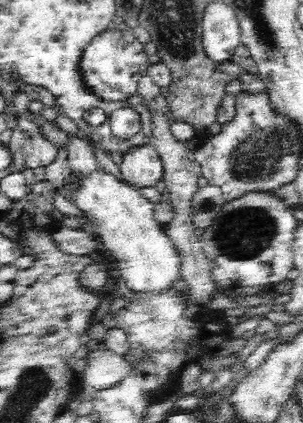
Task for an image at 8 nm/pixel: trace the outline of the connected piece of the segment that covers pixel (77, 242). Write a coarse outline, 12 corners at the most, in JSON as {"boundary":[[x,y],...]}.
{"boundary":[[63,226],[53,241],[65,255],[87,256],[99,248],[94,235]]}

